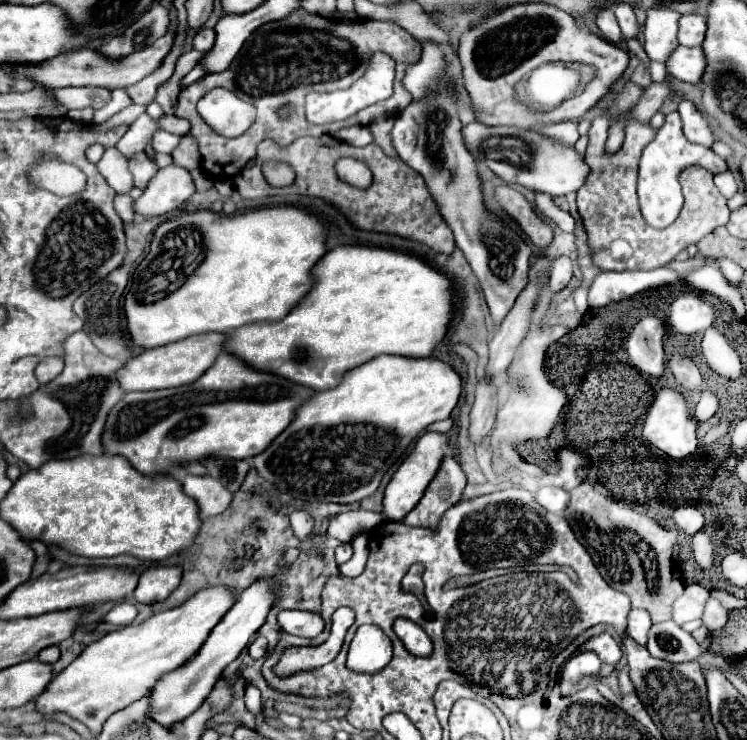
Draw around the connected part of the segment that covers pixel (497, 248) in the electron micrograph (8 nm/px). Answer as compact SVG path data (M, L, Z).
M442 89L442 93L430 95L422 101L410 103L396 117L390 137L398 157L424 177L440 215L454 233L456 245L462 249L466 261L480 279L480 287L484 291L492 319L496 325L500 325L528 283L528 261L532 257L532 249L524 243L520 233L516 233L500 217L486 209L478 167L474 157L464 149L460 137L462 123L454 103L456 99L448 89Z

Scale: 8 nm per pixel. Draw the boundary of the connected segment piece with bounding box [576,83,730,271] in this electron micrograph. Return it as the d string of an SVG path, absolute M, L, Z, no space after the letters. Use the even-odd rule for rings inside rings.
M628 83L624 91L618 93L616 101L610 103L590 125L588 131L588 149L586 149L586 163L590 167L590 175L586 179L586 185L578 189L576 193L576 205L578 213L584 221L584 229L588 233L588 249L592 253L592 263L600 271L634 271L634 269L658 269L686 249L690 243L700 241L704 235L712 233L716 227L726 225L730 217L730 209L726 205L726 199L718 193L712 173L704 167L692 165L686 167L680 175L682 191L684 191L684 205L680 211L680 217L664 227L654 229L650 227L638 207L638 195L636 195L636 167L640 161L640 155L644 147L654 139L656 131L650 125L642 125L634 119L630 119L630 109L638 103L642 95L642 89L634 83ZM616 117L626 117L626 141L614 155L604 153L604 143L608 137L610 121Z

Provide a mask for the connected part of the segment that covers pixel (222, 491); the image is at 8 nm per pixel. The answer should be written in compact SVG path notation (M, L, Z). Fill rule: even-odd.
M186 475L182 485L184 485L184 491L198 501L202 519L220 515L232 501L232 493L220 481L212 477Z

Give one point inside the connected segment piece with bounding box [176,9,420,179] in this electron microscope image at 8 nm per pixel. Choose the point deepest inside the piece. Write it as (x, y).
(274, 69)

